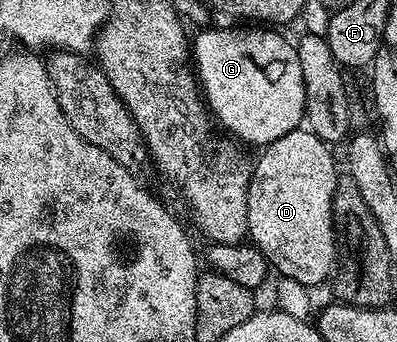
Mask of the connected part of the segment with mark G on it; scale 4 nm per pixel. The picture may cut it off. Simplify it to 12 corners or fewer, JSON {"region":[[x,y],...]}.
{"region":[[280,30],[205,31],[191,63],[216,122],[264,149],[305,118]]}

